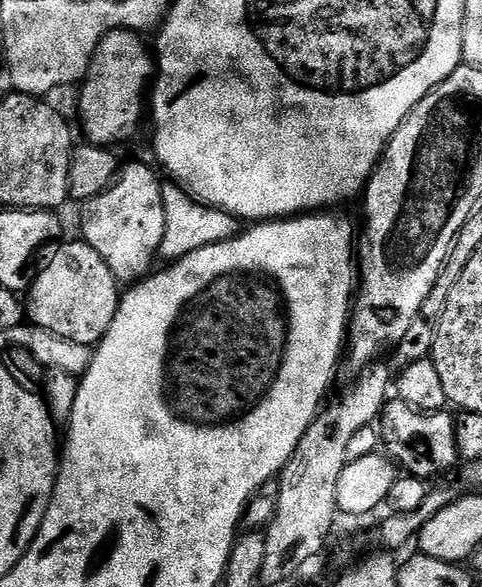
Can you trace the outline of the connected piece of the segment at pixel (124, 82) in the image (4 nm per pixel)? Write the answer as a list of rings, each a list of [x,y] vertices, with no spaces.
[[[127,29],[107,32],[95,48],[87,74],[81,81],[78,112],[87,141],[112,146],[128,137],[142,114],[148,81],[154,72],[154,60],[137,33]]]

